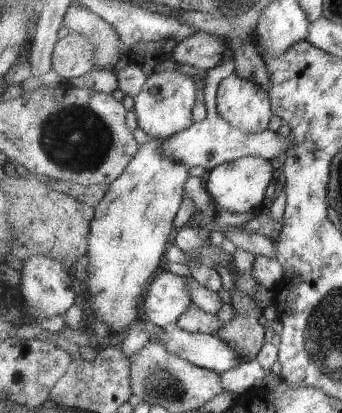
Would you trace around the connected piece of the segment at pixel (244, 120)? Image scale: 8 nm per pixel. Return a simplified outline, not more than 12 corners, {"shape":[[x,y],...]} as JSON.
{"shape":[[235,73],[222,79],[218,112],[242,131],[264,132],[270,94]]}

